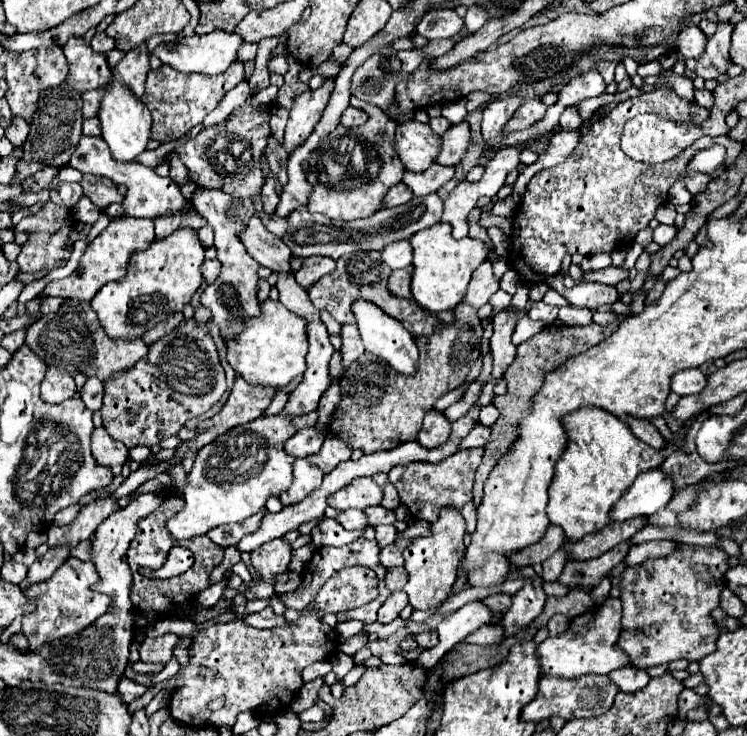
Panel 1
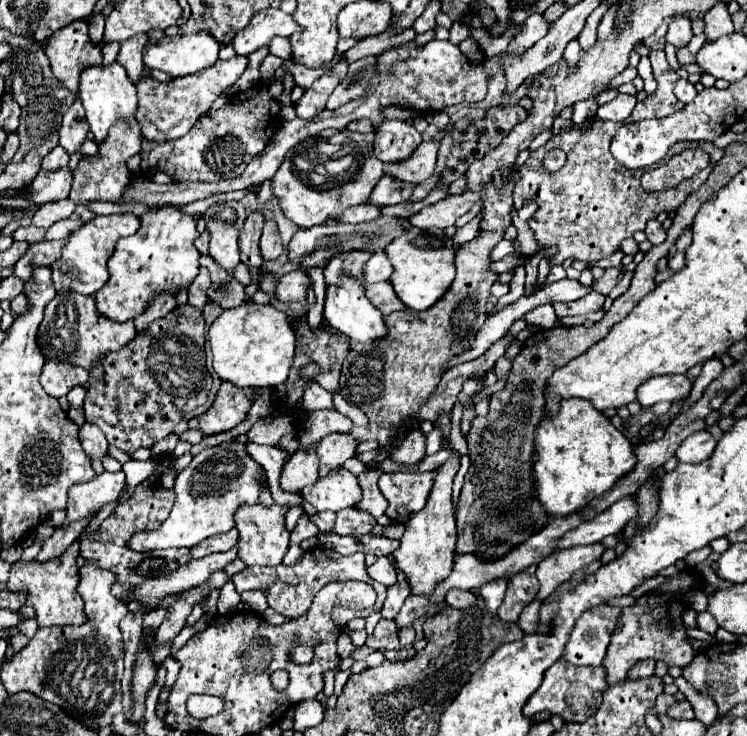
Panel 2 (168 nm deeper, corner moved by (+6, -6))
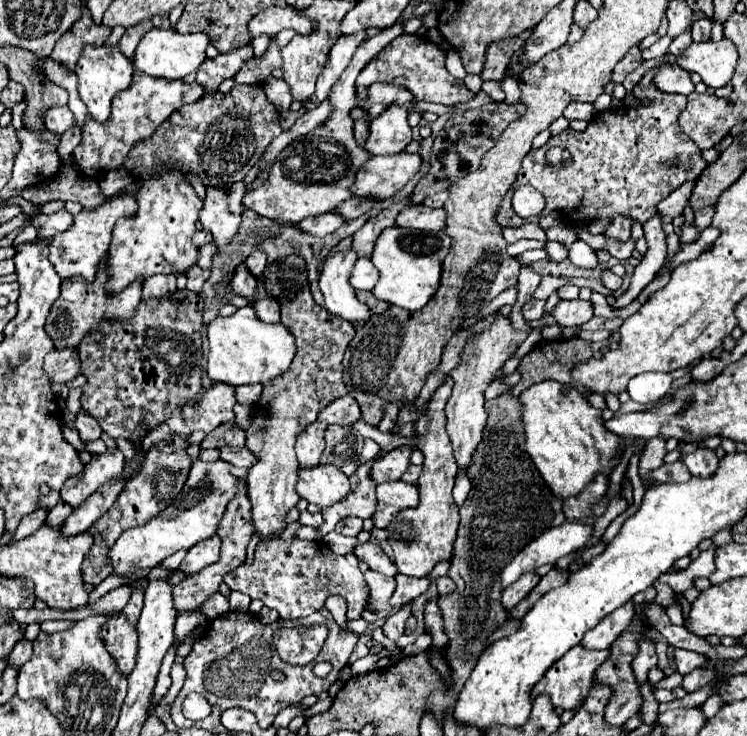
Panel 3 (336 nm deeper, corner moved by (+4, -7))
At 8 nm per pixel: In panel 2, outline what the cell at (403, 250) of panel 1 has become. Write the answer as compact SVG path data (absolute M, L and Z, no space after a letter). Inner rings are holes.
M374 252L372 258L364 264L364 270L362 270L362 278L366 284L376 284L376 282L384 282L386 278L390 278L392 274L392 266L386 258L386 254L382 252Z

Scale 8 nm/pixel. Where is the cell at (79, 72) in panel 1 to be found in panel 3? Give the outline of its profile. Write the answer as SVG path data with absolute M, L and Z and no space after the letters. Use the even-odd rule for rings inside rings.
M84 7L84 15L58 39L54 51L52 51L52 59L64 67L68 67L70 71L74 71L76 61L80 59L82 51L86 45L92 47L100 47L106 43L110 31L104 25L94 25L90 11Z

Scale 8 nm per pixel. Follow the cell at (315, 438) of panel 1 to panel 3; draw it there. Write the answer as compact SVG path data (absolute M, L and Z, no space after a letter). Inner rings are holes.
M222 447L220 459L226 459L228 463L232 463L236 467L246 467L246 469L250 469L258 461L256 455L252 451L248 451L246 447Z

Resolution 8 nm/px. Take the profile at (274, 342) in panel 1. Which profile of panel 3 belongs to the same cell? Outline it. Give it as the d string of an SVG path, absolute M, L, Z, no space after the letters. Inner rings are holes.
M252 305L238 309L230 317L216 317L208 325L208 377L228 385L252 385L268 383L282 375L296 353L296 339L282 323L264 323L258 319Z

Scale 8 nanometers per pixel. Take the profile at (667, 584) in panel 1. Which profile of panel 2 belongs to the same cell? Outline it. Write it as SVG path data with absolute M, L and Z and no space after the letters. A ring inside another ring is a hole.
M682 570L676 576L668 578L660 588L640 596L636 600L636 606L624 608L622 616L618 618L616 630L612 634L604 668L606 668L606 682L616 684L626 680L628 670L646 658L664 660L668 666L688 666L692 658L696 656L692 646L688 644L686 628L682 624L682 612L688 608L688 602L694 592L700 592L704 588L704 578L696 570Z

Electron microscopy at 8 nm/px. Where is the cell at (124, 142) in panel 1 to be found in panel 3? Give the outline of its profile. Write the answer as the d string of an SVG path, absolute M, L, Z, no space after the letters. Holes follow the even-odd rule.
M102 45L102 47L86 47L78 65L76 65L76 75L78 75L78 93L80 99L86 103L88 113L92 119L98 123L106 123L110 119L110 107L112 107L112 97L118 95L120 91L126 91L132 83L132 73L134 65L130 59L126 59L120 49Z

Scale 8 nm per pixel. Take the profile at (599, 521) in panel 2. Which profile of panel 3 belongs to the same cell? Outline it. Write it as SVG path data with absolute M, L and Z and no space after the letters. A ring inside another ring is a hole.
M562 523L560 527L552 527L552 531L544 531L540 539L534 539L504 567L502 571L502 587L512 585L522 573L534 571L540 565L554 565L560 557L566 557L568 553L584 547L592 539L594 525L582 525L582 523Z

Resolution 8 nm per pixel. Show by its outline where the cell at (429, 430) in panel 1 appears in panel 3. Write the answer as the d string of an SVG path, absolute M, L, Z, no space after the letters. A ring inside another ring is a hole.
M410 445L396 447L396 449L388 451L380 461L374 463L372 479L376 483L400 479L402 473L406 473L406 469L410 467L410 455L412 455L412 447Z

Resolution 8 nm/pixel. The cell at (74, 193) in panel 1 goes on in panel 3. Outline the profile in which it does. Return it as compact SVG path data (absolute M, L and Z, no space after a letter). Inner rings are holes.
M60 209L58 213L52 213L52 215L34 215L32 217L32 225L36 227L40 239L52 239L54 235L66 231L72 223L74 223L74 217L66 209Z

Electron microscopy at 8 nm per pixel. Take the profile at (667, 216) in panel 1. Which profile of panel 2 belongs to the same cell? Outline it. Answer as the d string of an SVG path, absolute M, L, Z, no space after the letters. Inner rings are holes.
M650 220L644 232L646 232L646 238L652 242L652 246L658 246L666 240L666 232L658 220Z

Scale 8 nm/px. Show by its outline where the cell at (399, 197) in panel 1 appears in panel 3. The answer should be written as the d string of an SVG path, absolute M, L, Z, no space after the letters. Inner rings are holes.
M328 213L328 215L320 215L320 219L304 219L304 223L300 223L300 229L316 235L316 237L324 237L328 233L334 233L338 227L342 227L344 223L348 223L340 213Z

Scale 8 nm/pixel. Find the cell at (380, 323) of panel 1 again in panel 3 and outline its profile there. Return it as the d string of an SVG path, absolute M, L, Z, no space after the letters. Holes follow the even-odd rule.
M352 251L338 253L326 259L320 275L320 291L324 295L326 311L354 325L366 323L372 317L370 309L358 301L356 289L350 285L350 275L356 259L358 257Z

